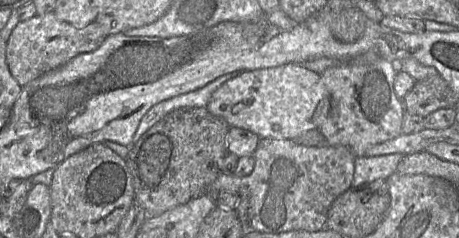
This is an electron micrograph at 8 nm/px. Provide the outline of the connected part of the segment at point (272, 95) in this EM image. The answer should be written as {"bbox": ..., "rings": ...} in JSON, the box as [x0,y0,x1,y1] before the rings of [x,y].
{"bbox":[206,63,330,140],"rings":[[[289,63],[241,72],[217,88],[206,107],[211,114],[224,119],[230,127],[249,130],[260,138],[295,140],[303,133],[320,127],[330,110],[330,94],[320,74],[302,64]]]}

